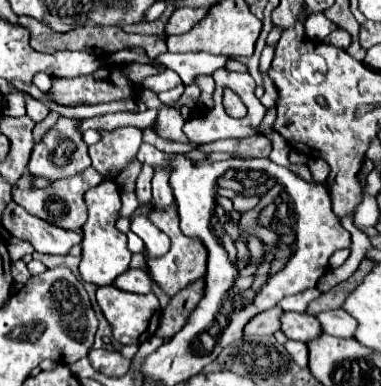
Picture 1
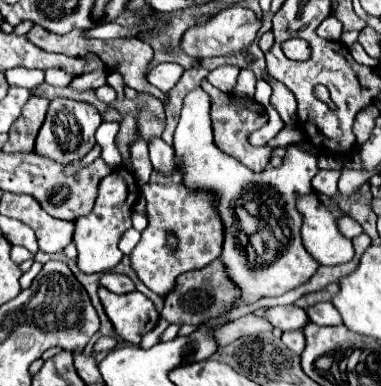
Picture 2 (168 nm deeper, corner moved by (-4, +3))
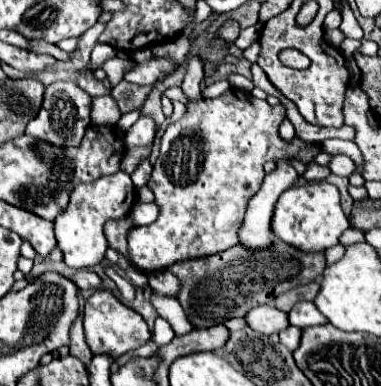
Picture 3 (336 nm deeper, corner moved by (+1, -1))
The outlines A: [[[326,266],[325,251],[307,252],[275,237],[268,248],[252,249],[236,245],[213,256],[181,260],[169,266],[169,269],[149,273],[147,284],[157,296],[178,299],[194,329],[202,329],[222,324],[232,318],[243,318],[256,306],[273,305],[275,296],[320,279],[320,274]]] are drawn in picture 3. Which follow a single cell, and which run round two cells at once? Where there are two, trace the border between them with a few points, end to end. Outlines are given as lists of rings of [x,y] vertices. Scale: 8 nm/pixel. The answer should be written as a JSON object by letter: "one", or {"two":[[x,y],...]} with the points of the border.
{"A":{"two":[[168,269],[177,277],[180,283],[177,298]]}}

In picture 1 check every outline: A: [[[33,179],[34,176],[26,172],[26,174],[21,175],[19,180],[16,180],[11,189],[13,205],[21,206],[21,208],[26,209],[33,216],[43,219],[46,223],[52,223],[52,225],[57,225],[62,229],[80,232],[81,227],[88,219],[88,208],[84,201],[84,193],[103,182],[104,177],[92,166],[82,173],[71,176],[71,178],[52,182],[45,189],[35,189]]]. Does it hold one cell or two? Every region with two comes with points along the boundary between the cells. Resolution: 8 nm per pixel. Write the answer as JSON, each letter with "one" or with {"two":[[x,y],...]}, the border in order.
{"A":"one"}

